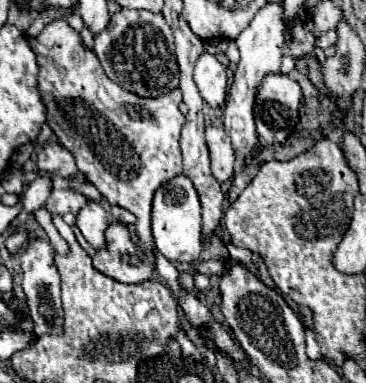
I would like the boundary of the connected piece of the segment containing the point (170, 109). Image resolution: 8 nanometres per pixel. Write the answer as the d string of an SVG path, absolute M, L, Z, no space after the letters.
M56 19L52 23L48 23L44 27L44 31L34 37L28 39L32 51L36 53L36 61L38 61L38 91L42 97L42 103L46 107L46 123L50 125L50 129L54 131L54 135L58 137L58 143L68 149L74 155L74 161L78 165L78 171L84 175L86 181L90 181L100 193L102 197L110 203L110 205L118 205L128 209L130 213L136 215L136 233L140 237L140 241L144 241L148 245L148 249L152 249L156 253L156 271L158 275L170 285L174 297L180 301L186 317L190 319L192 325L204 325L206 335L212 337L214 347L226 351L236 365L240 365L242 361L242 349L232 341L230 333L218 325L208 307L204 303L200 303L196 297L190 297L184 289L178 287L178 271L176 267L164 259L152 243L152 231L150 231L150 207L152 207L152 195L154 191L168 179L176 177L182 173L182 155L180 155L180 129L186 123L186 117L182 115L182 111L178 109L182 103L182 93L180 89L172 89L160 97L140 97L136 93L124 91L118 83L110 81L110 77L106 77L96 53L92 49L88 49L82 43L82 37L76 29L72 29L68 25L66 19Z

